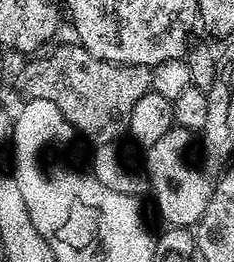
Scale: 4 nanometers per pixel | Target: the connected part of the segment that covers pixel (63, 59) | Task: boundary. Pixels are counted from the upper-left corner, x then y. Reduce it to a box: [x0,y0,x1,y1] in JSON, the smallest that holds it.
[19,43,151,144]

